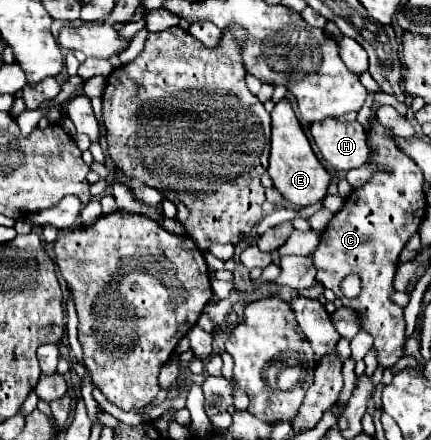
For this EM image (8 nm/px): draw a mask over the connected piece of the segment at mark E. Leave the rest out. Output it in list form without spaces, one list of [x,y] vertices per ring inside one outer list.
[[[281,99],[273,113],[273,135],[271,135],[271,157],[269,157],[269,177],[273,181],[273,187],[293,205],[293,207],[307,207],[317,201],[323,201],[327,195],[327,187],[331,181],[331,175],[321,165],[321,161],[315,157],[309,139],[305,137],[291,103],[287,99]]]

